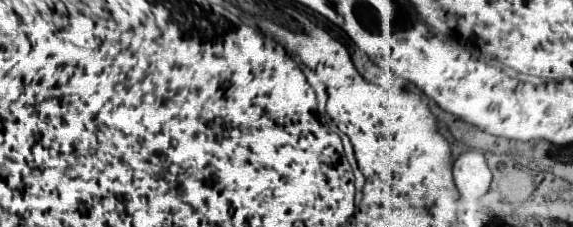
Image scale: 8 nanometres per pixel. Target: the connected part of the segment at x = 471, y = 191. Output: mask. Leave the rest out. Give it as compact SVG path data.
M465 151L453 163L455 185L461 195L481 197L487 193L491 183L491 171L481 151Z

